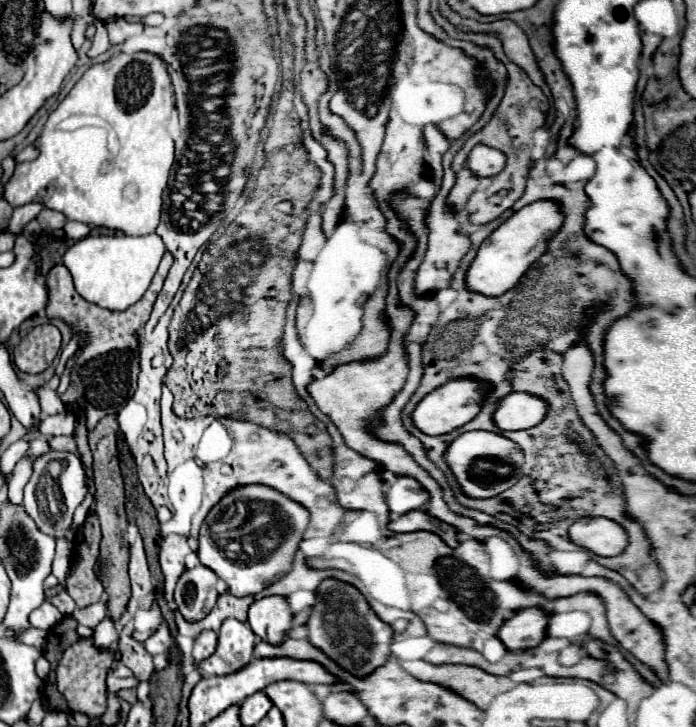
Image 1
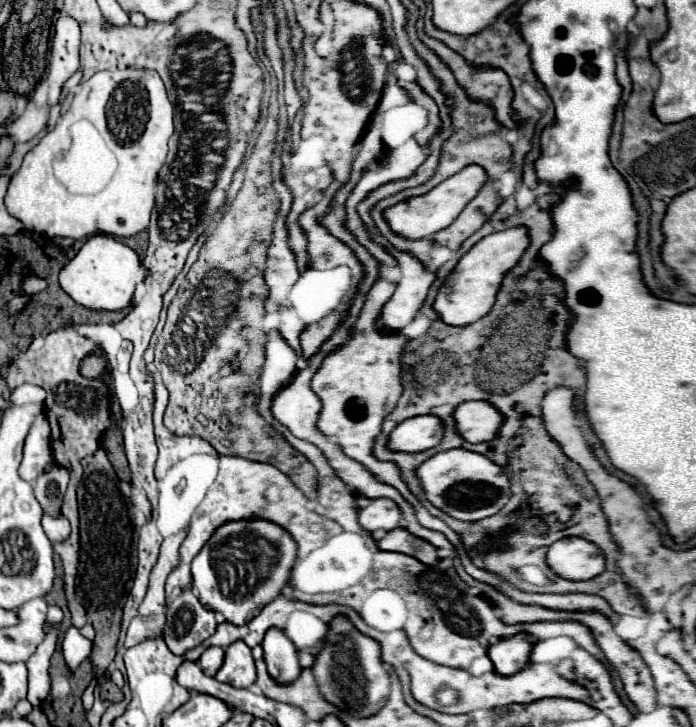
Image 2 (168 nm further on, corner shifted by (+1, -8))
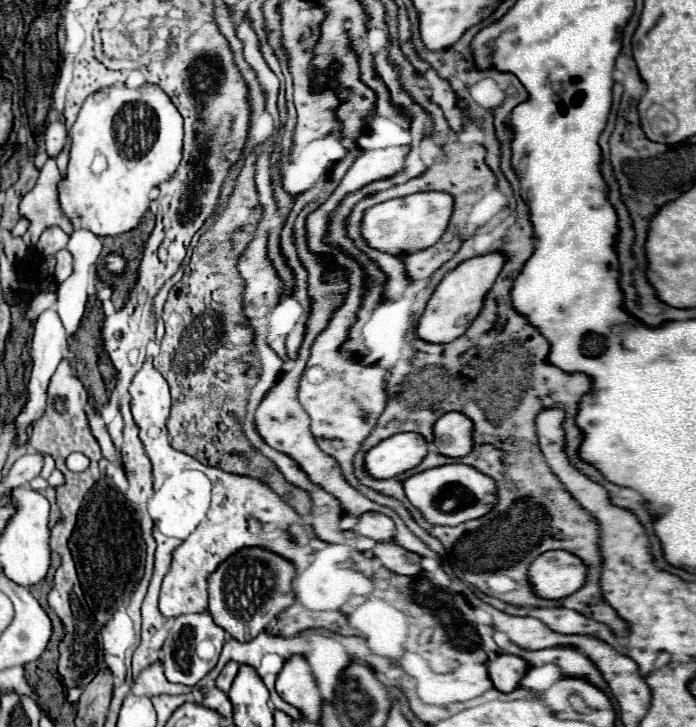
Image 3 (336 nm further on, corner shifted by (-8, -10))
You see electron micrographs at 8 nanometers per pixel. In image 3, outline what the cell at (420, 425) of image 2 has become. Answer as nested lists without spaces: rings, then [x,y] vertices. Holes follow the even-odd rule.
[[[394,434],[366,454],[366,470],[376,478],[392,478],[418,466],[426,454],[428,442],[420,434]]]

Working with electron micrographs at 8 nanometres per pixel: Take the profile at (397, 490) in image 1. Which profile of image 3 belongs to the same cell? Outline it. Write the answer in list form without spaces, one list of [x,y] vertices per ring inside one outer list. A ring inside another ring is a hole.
[[[368,512],[368,514],[360,516],[360,522],[352,530],[356,530],[356,534],[368,536],[368,538],[372,538],[376,542],[388,542],[388,540],[394,538],[396,524],[386,514]]]

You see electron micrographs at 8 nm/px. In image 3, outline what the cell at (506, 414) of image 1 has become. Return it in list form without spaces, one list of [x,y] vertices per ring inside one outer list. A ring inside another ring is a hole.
[[[460,412],[444,414],[434,424],[434,444],[444,456],[466,456],[472,450],[472,420]]]

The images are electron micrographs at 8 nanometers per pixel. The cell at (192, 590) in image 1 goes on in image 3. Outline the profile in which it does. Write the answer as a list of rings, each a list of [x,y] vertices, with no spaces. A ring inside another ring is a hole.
[[[208,612],[182,614],[182,616],[174,618],[172,628],[166,636],[166,642],[162,646],[162,656],[160,656],[164,670],[166,670],[166,678],[170,682],[194,686],[206,672],[210,672],[216,666],[224,642],[226,642],[224,628],[216,626],[216,622],[212,620],[212,616]]]

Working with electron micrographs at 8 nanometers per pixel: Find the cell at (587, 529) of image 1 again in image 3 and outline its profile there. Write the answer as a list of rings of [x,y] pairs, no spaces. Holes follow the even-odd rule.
[[[548,550],[532,562],[528,574],[538,596],[564,598],[584,586],[588,566],[584,566],[576,554],[568,554],[566,550]]]

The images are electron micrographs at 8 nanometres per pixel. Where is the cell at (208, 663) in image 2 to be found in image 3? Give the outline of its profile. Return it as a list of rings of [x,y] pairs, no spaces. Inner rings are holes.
[[[228,662],[228,666],[224,666],[224,670],[220,672],[220,676],[216,678],[216,686],[226,692],[230,688],[236,672],[238,672],[238,662]]]

